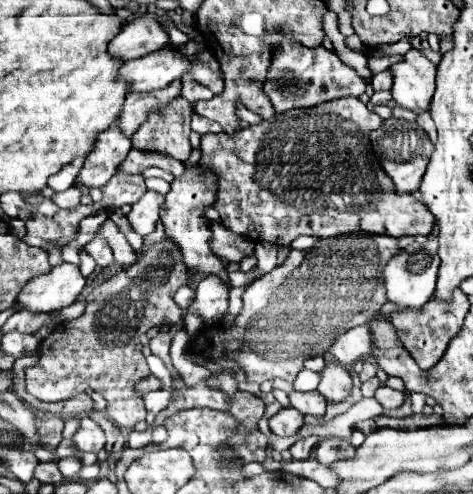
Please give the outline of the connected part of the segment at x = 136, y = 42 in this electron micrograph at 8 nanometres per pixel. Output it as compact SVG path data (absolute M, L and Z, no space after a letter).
M137 18L127 22L123 30L111 40L109 54L121 60L141 58L169 44L167 32L155 18Z

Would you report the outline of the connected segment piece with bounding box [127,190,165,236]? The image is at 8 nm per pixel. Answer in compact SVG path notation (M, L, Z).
M147 190L141 196L141 200L131 206L131 212L127 214L127 218L129 218L129 222L137 234L147 236L155 230L155 222L159 220L159 208L163 204L161 198L165 198L165 196Z

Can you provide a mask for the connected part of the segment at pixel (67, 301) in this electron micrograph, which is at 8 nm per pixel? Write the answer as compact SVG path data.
M59 264L49 274L37 276L25 284L17 302L31 312L51 312L71 306L85 288L87 278L75 264Z

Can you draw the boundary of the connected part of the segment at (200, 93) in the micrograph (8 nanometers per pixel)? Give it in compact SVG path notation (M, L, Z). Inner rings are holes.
M183 80L183 92L181 92L181 96L185 100L189 100L191 106L193 106L199 100L211 100L213 92L209 92L209 88L197 84L195 80Z

